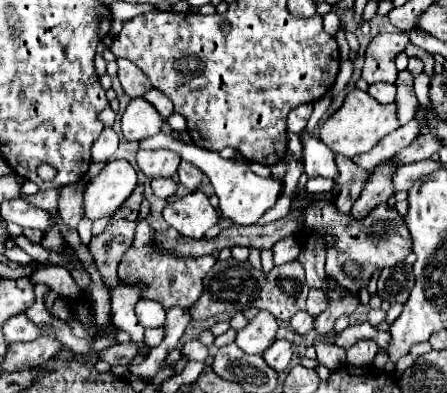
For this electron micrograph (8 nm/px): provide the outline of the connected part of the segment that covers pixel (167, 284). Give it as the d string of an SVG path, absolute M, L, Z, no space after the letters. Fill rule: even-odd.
M146 221L138 223L134 241L130 249L124 253L122 261L118 263L118 279L130 287L144 285L140 297L158 301L164 307L164 311L172 307L190 309L196 303L196 299L202 295L204 289L202 279L212 269L216 259L212 255L184 259L184 255L172 255L172 251L156 251L156 247L152 247L152 231L154 229Z

